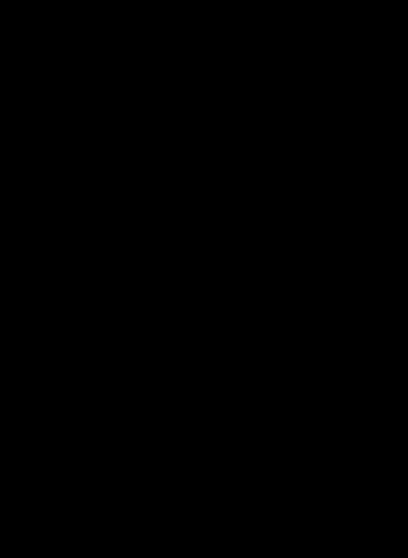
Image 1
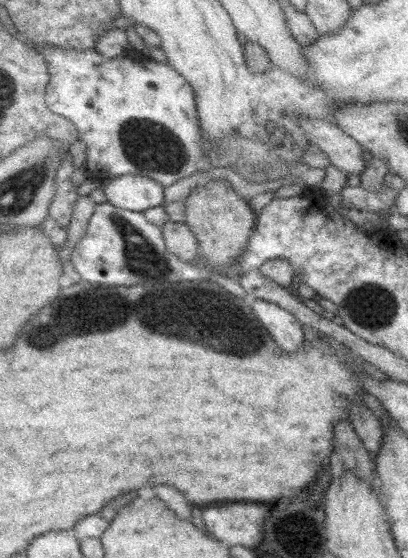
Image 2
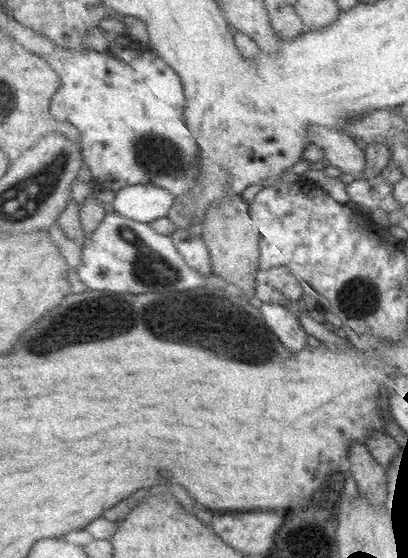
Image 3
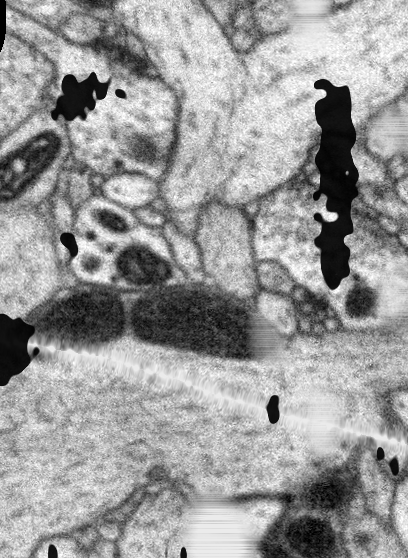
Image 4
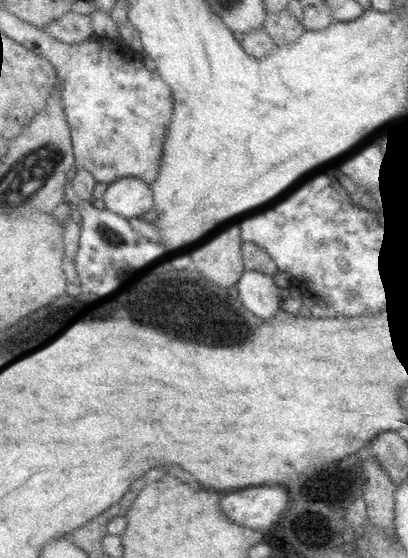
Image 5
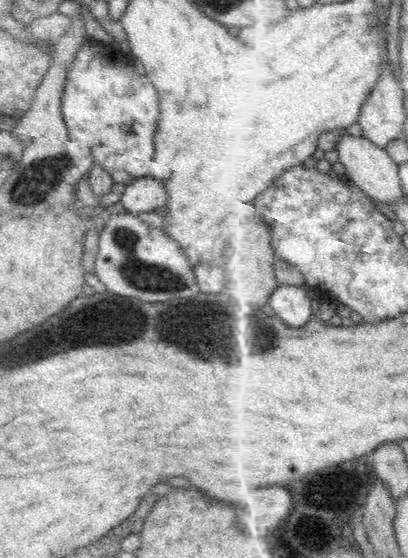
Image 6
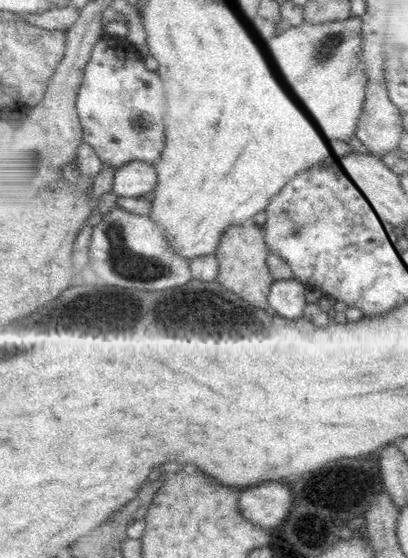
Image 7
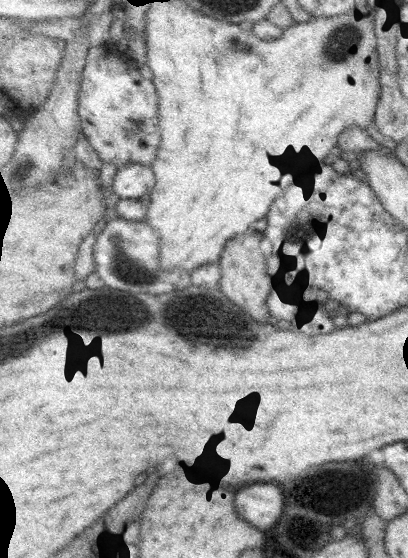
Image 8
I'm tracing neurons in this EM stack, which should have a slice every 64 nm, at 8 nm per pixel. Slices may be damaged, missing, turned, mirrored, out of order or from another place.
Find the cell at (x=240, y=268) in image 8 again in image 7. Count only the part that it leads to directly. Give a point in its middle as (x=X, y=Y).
(x=244, y=257)

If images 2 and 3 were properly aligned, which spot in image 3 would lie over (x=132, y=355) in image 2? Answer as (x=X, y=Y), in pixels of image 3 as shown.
(x=138, y=360)

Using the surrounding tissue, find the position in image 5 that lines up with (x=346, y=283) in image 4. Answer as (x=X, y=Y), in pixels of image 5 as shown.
(x=338, y=273)

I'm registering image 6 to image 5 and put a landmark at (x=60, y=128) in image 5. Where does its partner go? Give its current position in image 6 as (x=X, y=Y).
(x=53, y=127)

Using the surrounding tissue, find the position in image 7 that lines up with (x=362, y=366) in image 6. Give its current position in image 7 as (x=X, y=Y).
(x=364, y=360)

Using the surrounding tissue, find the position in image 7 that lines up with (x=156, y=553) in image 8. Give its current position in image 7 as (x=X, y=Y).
(x=166, y=549)

